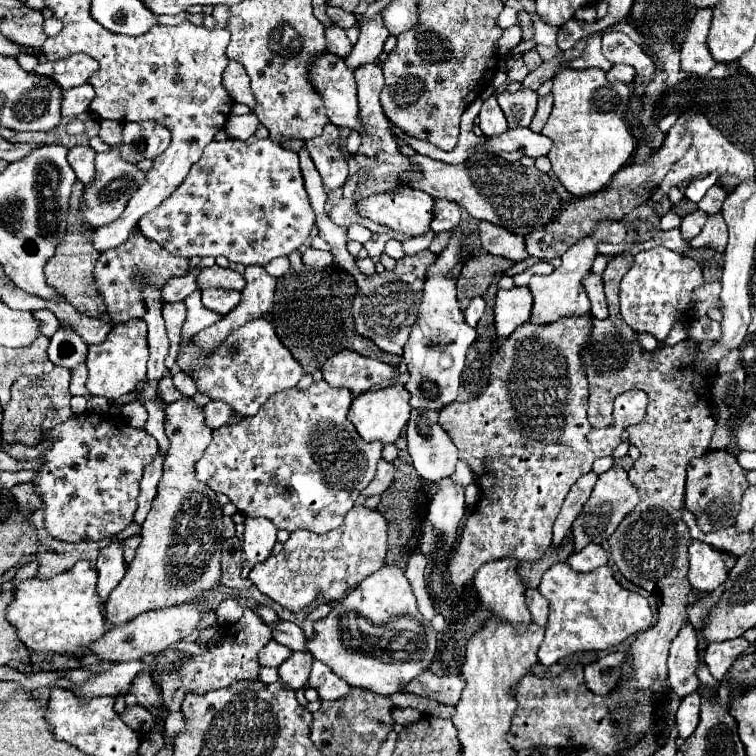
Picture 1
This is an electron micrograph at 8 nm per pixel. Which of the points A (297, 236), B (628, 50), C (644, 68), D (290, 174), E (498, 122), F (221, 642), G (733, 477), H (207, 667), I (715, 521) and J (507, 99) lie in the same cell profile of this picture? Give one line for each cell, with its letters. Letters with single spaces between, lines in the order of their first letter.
A D
B C
E
F H
G I
J

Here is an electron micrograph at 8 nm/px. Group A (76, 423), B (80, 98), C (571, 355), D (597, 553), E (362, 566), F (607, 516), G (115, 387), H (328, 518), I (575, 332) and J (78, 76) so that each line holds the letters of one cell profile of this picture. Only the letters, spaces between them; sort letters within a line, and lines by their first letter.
A
B
C I
D
E
F
G
H
J

